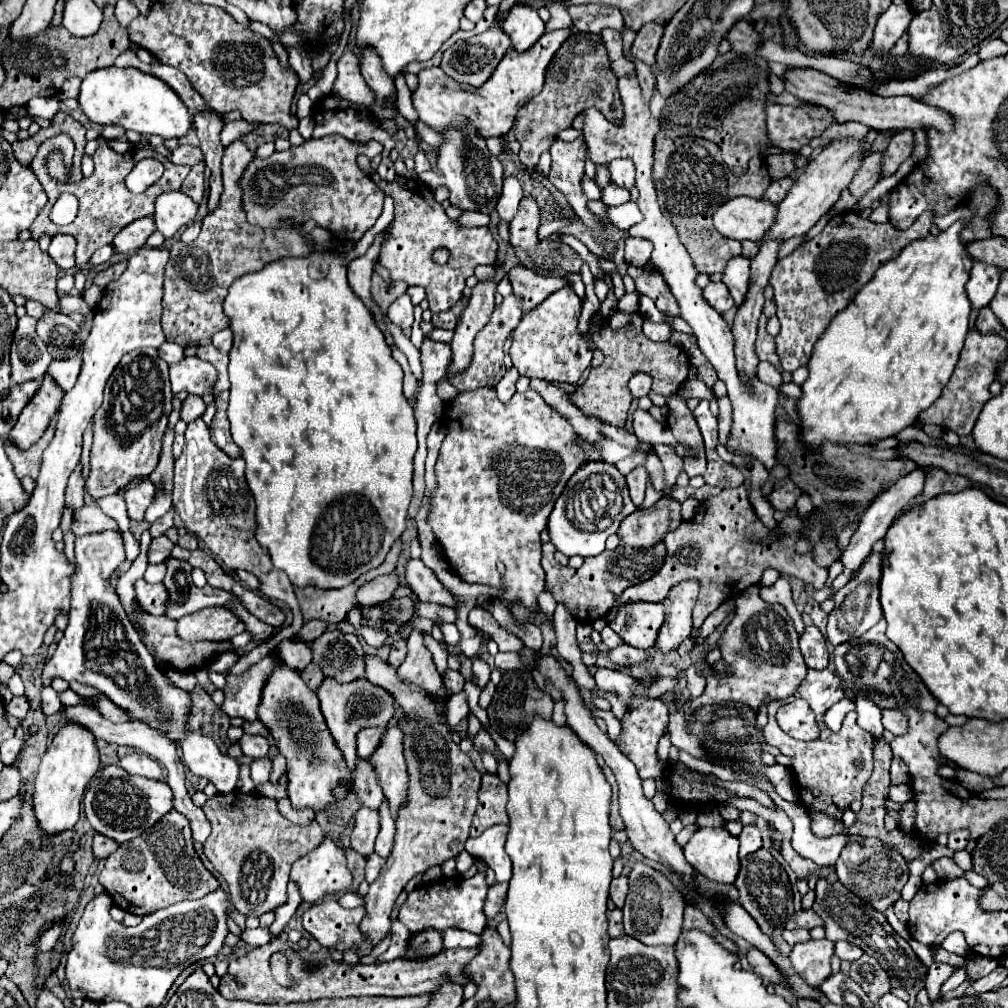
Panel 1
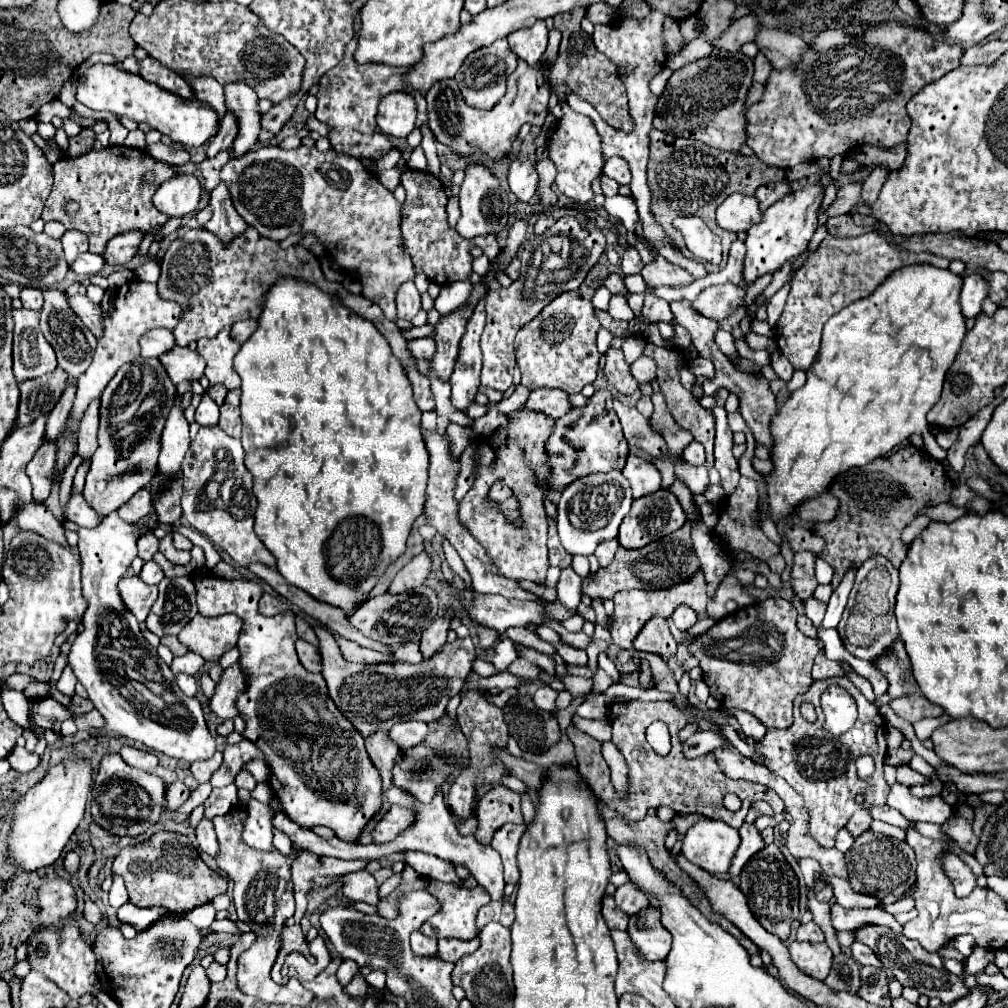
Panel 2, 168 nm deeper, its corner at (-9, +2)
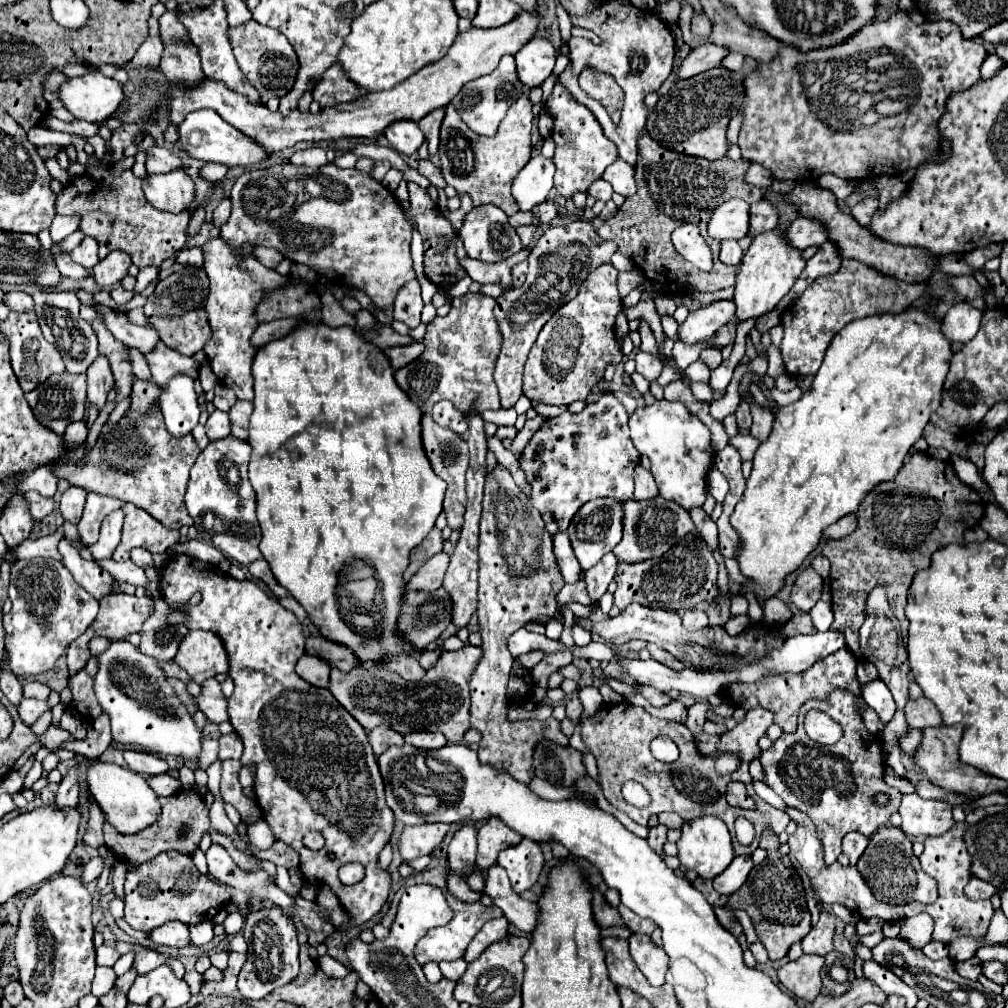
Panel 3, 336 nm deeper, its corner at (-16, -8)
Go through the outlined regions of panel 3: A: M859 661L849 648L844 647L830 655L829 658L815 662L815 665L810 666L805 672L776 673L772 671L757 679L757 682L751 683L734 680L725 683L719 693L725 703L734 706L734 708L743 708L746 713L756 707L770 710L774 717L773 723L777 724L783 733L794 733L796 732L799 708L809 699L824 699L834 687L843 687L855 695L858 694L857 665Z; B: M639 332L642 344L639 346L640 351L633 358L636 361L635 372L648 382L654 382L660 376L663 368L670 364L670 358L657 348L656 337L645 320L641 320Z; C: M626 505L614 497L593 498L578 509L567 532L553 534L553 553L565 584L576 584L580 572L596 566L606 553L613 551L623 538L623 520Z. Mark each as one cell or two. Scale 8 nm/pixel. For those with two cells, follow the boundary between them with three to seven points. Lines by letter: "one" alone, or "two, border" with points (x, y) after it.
A: one
B: two, border (640, 351), (643, 350), (651, 353), (664, 366)
C: two, border (567, 532), (571, 548), (582, 569)

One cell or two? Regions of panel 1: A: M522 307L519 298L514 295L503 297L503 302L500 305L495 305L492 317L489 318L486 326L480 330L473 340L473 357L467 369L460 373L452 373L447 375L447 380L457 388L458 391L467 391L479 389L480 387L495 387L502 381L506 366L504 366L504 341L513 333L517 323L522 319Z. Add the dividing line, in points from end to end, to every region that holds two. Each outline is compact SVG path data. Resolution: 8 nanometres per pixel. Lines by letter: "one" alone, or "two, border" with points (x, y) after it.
A: one

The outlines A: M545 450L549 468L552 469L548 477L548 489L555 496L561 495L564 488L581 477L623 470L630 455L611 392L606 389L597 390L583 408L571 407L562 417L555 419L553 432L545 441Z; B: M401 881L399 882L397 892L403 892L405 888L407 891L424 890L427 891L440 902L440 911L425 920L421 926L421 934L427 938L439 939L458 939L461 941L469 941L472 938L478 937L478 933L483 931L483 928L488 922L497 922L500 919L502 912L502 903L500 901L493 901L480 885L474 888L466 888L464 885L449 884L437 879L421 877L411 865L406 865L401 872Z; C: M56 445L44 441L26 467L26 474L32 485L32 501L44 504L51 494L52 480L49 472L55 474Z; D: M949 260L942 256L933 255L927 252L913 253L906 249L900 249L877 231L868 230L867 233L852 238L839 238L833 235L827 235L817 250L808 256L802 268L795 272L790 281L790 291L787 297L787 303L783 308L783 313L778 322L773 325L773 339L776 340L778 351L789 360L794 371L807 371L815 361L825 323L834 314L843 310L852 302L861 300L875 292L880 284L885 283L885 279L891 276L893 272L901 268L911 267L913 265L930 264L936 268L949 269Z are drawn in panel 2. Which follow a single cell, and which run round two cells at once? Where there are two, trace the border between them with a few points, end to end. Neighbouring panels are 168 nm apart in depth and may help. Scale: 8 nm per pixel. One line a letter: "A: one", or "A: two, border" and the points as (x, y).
A: one
B: two, border (491, 901), (477, 911), (475, 926), (478, 932)
C: one
D: one

